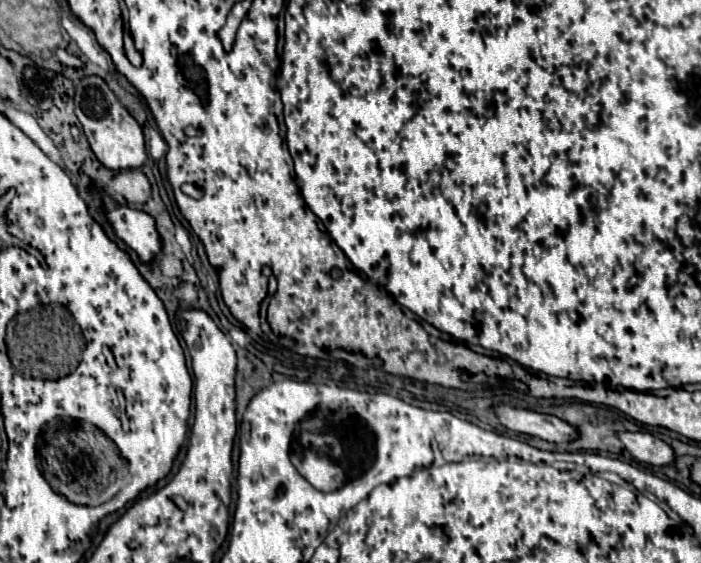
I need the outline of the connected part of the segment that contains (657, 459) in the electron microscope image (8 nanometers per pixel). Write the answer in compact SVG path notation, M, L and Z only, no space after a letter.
M620 431L616 433L616 437L622 441L626 451L638 461L644 461L650 465L670 465L674 461L672 447L650 433Z

